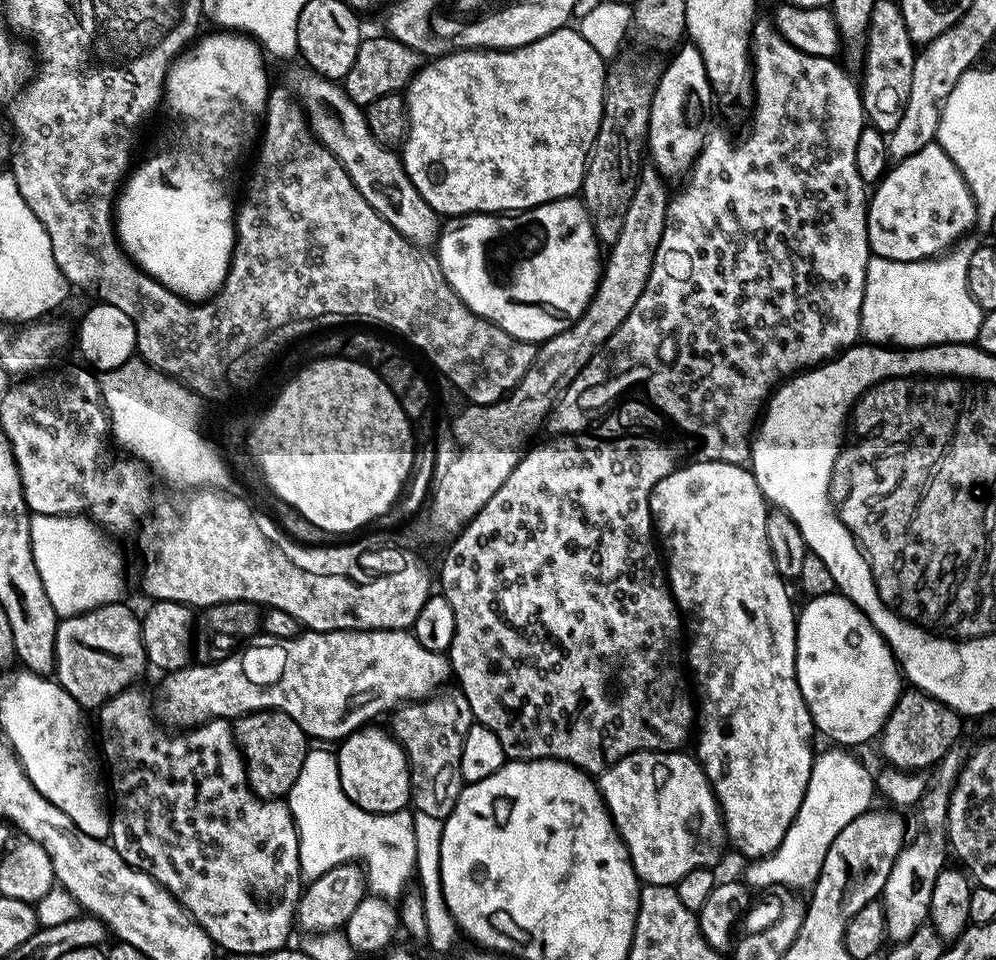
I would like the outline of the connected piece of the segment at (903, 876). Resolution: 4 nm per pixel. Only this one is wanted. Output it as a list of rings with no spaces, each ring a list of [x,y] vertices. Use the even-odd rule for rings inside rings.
[[[953,747],[940,759],[940,763],[935,765],[931,773],[932,780],[930,776],[920,803],[915,809],[916,820],[924,829],[917,834],[913,844],[912,841],[905,843],[884,883],[882,907],[886,936],[889,941],[899,942],[910,938],[910,934],[914,934],[914,930],[928,920],[930,894],[934,890],[934,882],[938,874],[946,866],[944,851],[947,853],[950,848],[945,832],[948,826],[948,802],[966,759],[965,753],[963,751],[960,753],[959,750],[959,747]]]

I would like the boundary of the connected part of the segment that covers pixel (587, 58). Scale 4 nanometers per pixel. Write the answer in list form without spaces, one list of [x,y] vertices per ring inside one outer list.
[[[565,26],[557,32],[546,34],[546,38],[538,38],[538,42],[530,42],[521,48],[469,48],[440,54],[432,59],[425,63],[406,89],[408,137],[402,145],[402,159],[410,182],[414,182],[418,194],[422,194],[426,202],[430,202],[430,206],[439,216],[459,218],[477,214],[524,212],[527,208],[542,206],[546,202],[575,197],[583,189],[588,155],[594,146],[594,138],[598,134],[598,126],[604,113],[606,60],[586,42],[580,31],[575,27]]]

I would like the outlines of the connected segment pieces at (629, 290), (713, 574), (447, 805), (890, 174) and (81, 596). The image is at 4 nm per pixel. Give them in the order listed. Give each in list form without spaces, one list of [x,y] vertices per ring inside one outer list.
[[[641,167],[640,180],[634,186],[634,198],[630,198],[630,210],[626,210],[622,231],[607,249],[596,291],[588,302],[588,308],[604,308],[604,332],[614,334],[614,330],[626,322],[626,314],[634,310],[638,298],[642,298],[642,290],[646,290],[656,247],[662,242],[662,230],[666,230],[670,188],[664,183],[665,177],[655,167]]]
[[[697,459],[697,464],[688,464],[677,467],[675,472],[671,472],[666,478],[662,478],[654,486],[654,490],[648,498],[648,506],[652,511],[652,519],[654,521],[654,532],[658,537],[659,543],[668,551],[669,560],[666,560],[666,575],[668,578],[668,588],[672,591],[672,598],[676,602],[677,609],[682,613],[683,619],[686,621],[686,628],[692,633],[687,633],[686,636],[686,668],[690,673],[691,683],[694,685],[695,695],[698,697],[698,731],[694,736],[694,744],[696,740],[696,749],[694,755],[700,762],[700,769],[704,771],[706,778],[712,784],[712,793],[716,796],[716,801],[720,803],[720,815],[724,821],[724,831],[729,841],[737,840],[736,848],[742,855],[747,858],[759,858],[761,856],[770,856],[782,842],[782,838],[786,834],[786,830],[794,822],[794,818],[798,814],[798,810],[802,806],[802,798],[806,794],[806,786],[810,782],[810,770],[814,759],[814,751],[812,752],[812,744],[808,739],[814,736],[812,719],[810,718],[810,710],[806,706],[806,702],[802,698],[802,690],[798,686],[798,678],[796,677],[796,618],[798,615],[797,609],[792,609],[792,600],[788,597],[789,585],[785,579],[780,576],[778,570],[774,566],[774,558],[770,554],[770,546],[766,542],[766,518],[768,517],[770,508],[766,503],[764,495],[760,492],[758,482],[752,477],[751,471],[744,464],[727,464],[726,462],[714,462],[713,460]]]
[[[452,686],[447,690],[437,691],[427,700],[399,705],[391,713],[390,719],[391,735],[400,743],[408,759],[412,787],[411,807],[419,814],[430,814],[433,818],[445,820],[450,810],[454,810],[454,802],[458,802],[462,787],[462,742],[466,742],[466,730],[470,730],[474,723],[470,702],[466,702],[459,687]]]
[[[939,143],[922,146],[904,160],[895,161],[871,189],[868,247],[872,256],[902,262],[931,260],[949,251],[963,232],[976,227],[976,204],[968,184]]]
[[[38,516],[30,522],[30,542],[34,554],[34,566],[38,568],[46,595],[60,618],[77,616],[98,606],[115,604],[124,592],[124,560],[111,544],[109,533],[95,520],[82,516]]]

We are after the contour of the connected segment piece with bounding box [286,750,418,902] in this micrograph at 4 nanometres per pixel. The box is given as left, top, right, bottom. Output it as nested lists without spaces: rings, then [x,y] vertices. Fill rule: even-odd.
[[[312,750],[306,754],[306,762],[302,762],[302,774],[298,774],[296,783],[296,787],[288,791],[286,803],[296,823],[300,868],[312,868],[312,872],[322,875],[327,873],[324,868],[330,871],[340,864],[359,862],[364,869],[367,891],[371,895],[389,902],[399,901],[413,883],[416,870],[415,840],[418,832],[415,828],[418,824],[413,813],[408,810],[362,810],[350,802],[350,798],[346,798],[340,785],[336,759],[329,759],[328,769],[324,769],[323,762],[316,760],[316,752]]]

